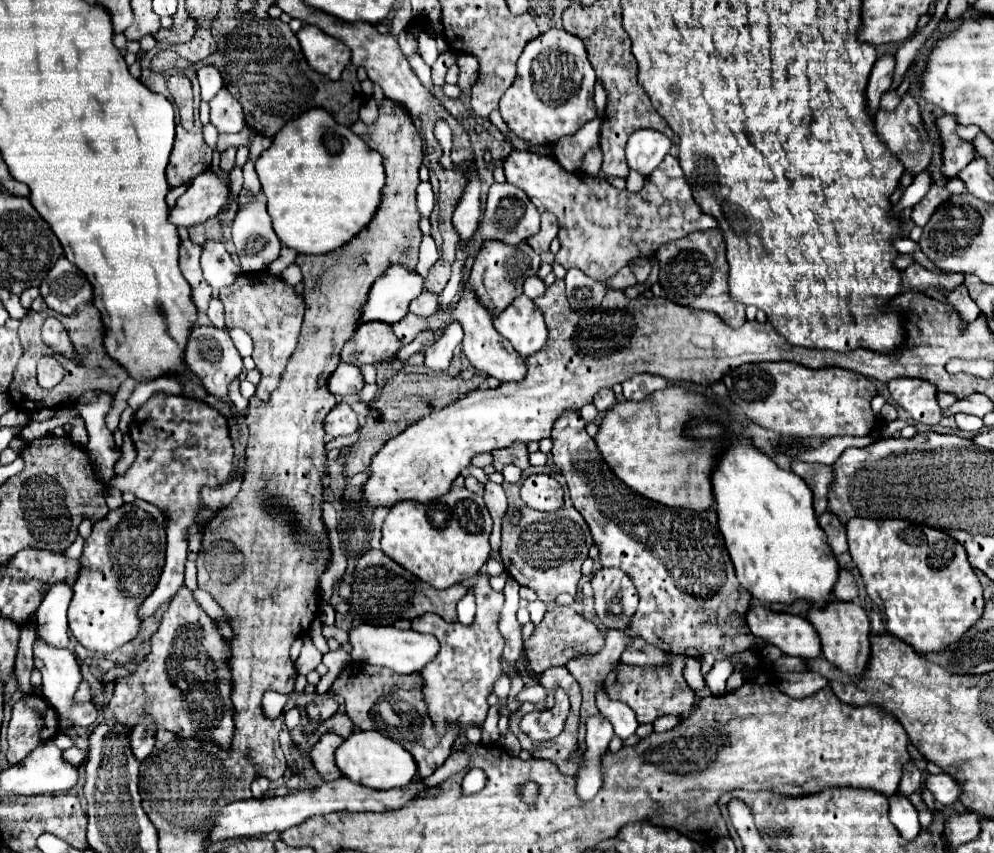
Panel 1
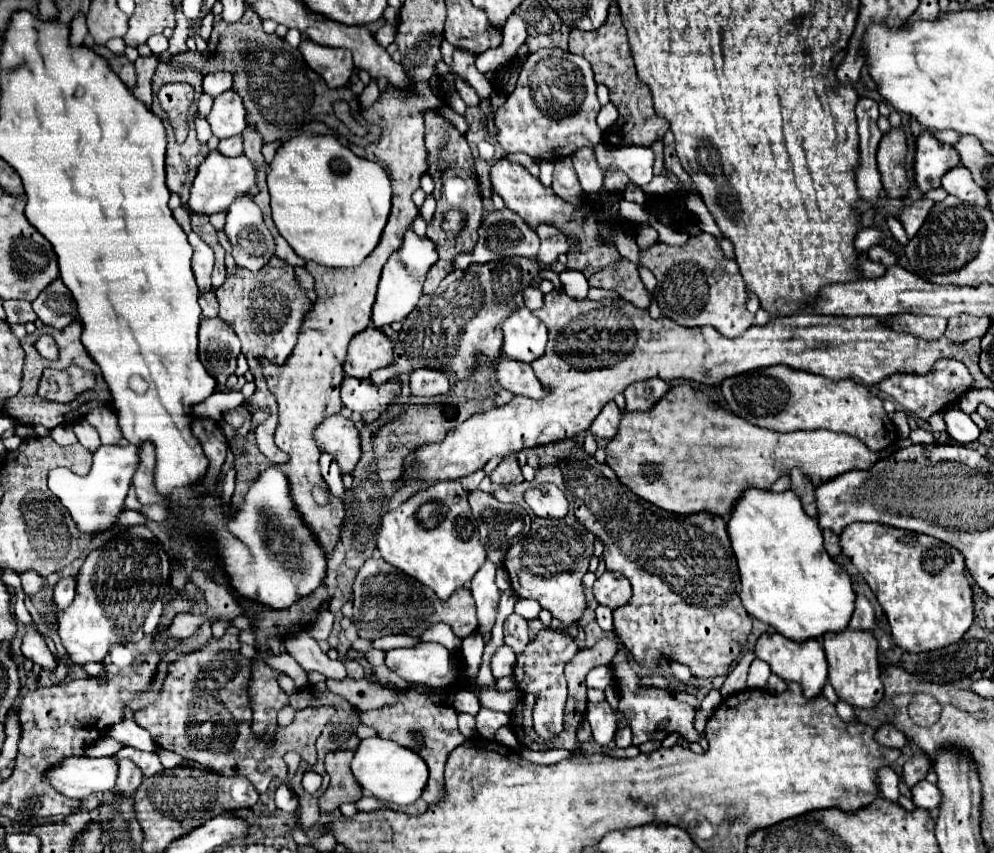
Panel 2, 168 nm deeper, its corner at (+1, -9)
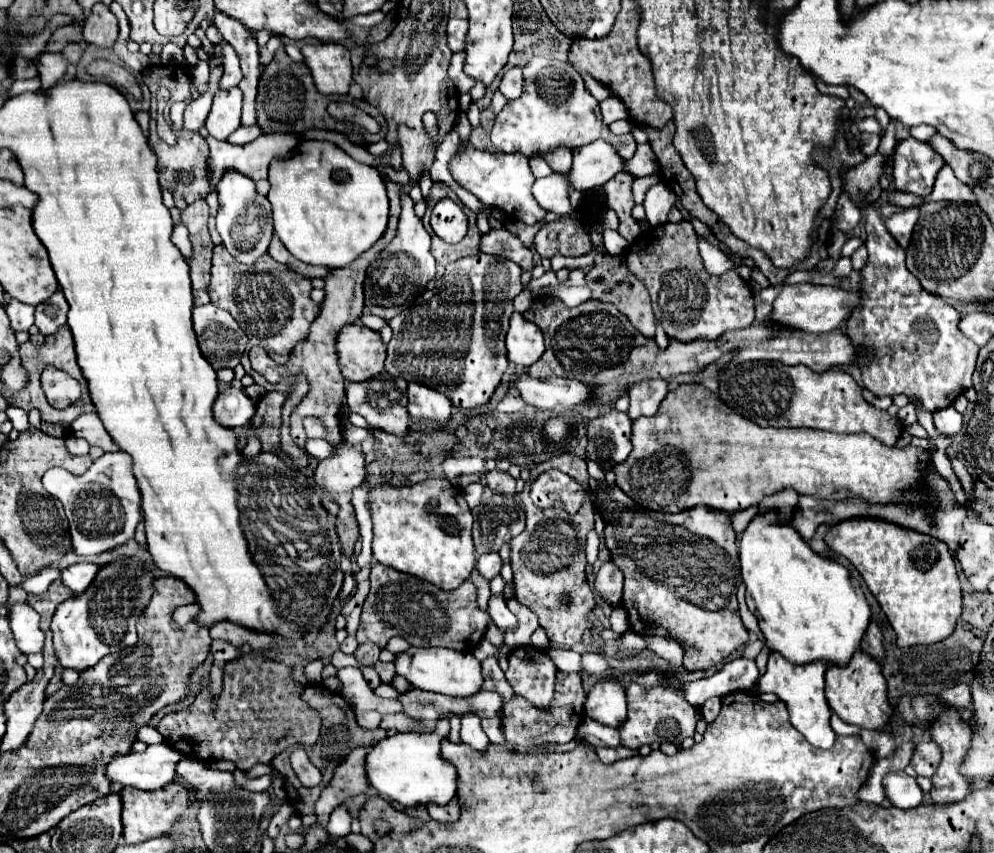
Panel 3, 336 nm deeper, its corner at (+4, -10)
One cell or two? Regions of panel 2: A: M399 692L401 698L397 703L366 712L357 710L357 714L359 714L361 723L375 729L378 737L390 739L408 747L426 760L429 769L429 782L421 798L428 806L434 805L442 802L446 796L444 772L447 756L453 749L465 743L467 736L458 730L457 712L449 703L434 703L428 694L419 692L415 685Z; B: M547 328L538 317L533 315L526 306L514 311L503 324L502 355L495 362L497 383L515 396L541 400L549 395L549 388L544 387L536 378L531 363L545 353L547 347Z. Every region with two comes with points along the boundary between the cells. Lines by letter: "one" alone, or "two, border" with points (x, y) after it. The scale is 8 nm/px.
A: one
B: two, border (502, 355), (516, 360), (530, 364)

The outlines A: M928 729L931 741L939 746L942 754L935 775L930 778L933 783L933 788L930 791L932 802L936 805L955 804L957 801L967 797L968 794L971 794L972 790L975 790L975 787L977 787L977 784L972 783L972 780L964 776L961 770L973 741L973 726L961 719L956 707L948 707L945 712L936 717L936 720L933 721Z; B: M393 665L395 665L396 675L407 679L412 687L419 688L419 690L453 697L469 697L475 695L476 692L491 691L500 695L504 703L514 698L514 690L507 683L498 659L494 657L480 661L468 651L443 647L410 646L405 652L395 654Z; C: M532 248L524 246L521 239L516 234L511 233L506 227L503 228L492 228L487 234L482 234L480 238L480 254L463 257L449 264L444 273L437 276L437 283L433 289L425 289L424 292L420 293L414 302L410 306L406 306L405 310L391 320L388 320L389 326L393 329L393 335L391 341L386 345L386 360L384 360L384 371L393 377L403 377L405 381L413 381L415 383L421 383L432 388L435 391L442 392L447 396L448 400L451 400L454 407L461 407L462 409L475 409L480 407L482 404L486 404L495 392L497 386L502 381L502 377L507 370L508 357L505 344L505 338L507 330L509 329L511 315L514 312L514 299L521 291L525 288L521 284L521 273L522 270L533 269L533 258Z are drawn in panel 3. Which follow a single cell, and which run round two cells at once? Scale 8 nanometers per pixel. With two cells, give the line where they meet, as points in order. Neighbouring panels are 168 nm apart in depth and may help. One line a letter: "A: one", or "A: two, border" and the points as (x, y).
A: one
B: two, border (480, 661), (482, 676), (480, 690)
C: two, border (480, 253), (490, 253), (502, 258), (511, 259), (522, 269)

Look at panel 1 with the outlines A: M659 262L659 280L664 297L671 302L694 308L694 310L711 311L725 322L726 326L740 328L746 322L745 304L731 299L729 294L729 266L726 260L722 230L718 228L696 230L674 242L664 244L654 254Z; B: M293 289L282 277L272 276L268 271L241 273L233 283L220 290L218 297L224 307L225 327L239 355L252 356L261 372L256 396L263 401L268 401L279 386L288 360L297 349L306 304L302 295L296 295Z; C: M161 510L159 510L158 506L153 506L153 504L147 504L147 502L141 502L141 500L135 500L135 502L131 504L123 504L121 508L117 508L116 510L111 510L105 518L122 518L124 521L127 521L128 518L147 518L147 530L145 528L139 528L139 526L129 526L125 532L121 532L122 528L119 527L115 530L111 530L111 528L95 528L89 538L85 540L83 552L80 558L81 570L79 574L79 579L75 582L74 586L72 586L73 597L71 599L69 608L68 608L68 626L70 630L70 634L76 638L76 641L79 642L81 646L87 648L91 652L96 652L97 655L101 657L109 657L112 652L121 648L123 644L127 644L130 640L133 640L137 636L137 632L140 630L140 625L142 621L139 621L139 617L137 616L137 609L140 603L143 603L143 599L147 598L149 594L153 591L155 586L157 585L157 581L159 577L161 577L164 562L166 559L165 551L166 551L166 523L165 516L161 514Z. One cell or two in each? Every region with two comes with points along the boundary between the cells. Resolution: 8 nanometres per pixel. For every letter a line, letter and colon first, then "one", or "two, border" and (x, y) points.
A: one
B: two, border (228, 331), (232, 327), (240, 327), (252, 341), (252, 355)
C: one

